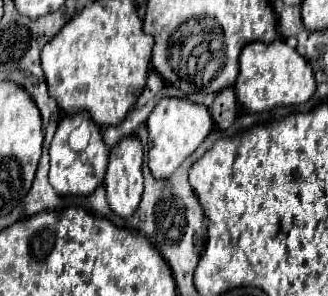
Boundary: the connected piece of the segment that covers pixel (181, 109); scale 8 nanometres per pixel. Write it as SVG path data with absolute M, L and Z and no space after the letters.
M163 98L149 114L147 118L147 130L149 130L149 168L151 174L157 180L169 178L183 160L195 152L195 148L207 138L207 134L213 128L213 118L203 104L193 104L183 98Z

